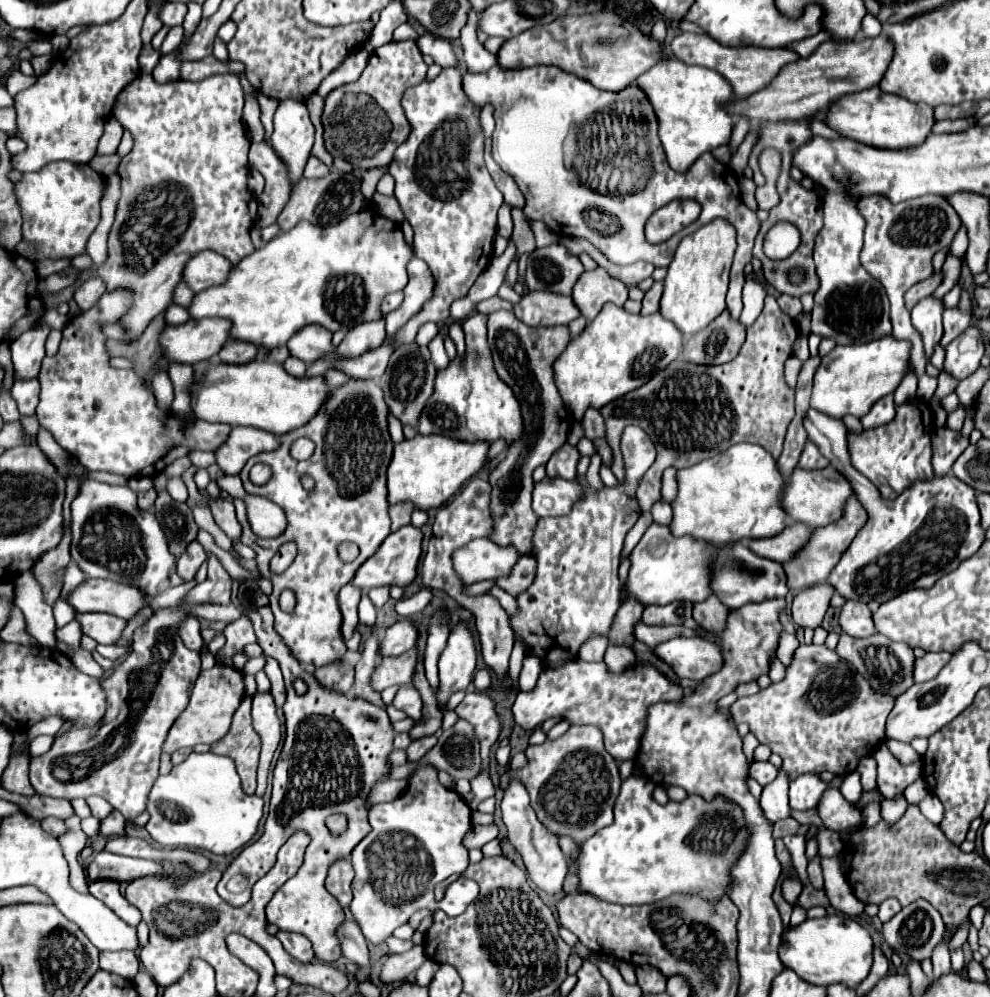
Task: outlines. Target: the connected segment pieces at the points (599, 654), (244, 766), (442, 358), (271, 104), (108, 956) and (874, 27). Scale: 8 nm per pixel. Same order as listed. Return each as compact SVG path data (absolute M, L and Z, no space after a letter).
M594 634L580 648L577 657L584 661L602 661L608 645L607 636Z
M245 697L233 715L231 729L225 737L211 745L213 753L229 755L237 763L243 791L255 791L255 771L259 761L261 739L251 725L251 699Z
M437 335L437 337L431 341L429 351L431 351L431 361L433 361L435 369L437 369L437 371L447 369L449 359L447 359L447 353L445 353L445 349L443 349L443 337L441 337L441 335Z
M255 91L255 97L257 97L259 105L261 105L261 123L263 123L265 131L267 131L267 133L265 133L265 141L267 141L269 135L271 135L271 131L273 131L273 113L275 113L279 101L269 99L269 97L265 97L265 95L259 93L259 91Z
M101 951L101 969L107 973L115 973L123 979L135 977L139 971L139 959L133 951Z
M867 13L865 19L863 19L863 23L861 23L861 33L863 33L863 37L877 37L881 33L879 19L875 15Z

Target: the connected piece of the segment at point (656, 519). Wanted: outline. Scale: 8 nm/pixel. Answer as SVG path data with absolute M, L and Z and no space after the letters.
M657 501L651 509L651 515L653 515L653 523L669 525L671 519L673 519L673 509L671 509L671 505L667 505L663 501Z

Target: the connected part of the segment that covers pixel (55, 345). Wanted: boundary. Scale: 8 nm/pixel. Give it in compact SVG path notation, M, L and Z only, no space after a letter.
M53 329L47 337L47 343L45 343L45 349L47 349L47 355L55 355L57 349L59 349L59 343L61 343L61 331Z

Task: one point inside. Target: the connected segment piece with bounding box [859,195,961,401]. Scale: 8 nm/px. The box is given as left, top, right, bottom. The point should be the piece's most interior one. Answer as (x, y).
(901, 238)

